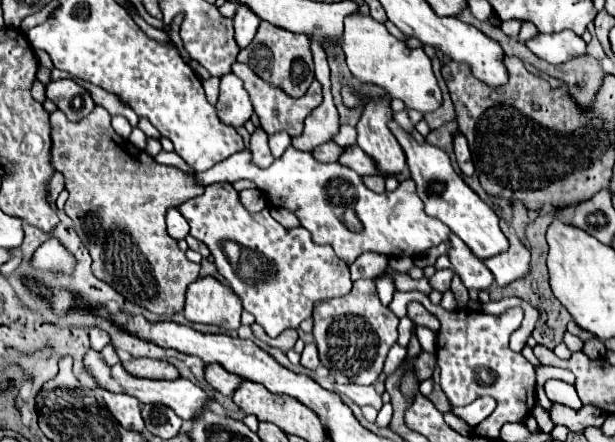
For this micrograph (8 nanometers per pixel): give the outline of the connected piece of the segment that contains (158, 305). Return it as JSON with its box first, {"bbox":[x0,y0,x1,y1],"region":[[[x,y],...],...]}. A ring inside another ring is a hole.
{"bbox":[51,107,203,315],"region":[[[95,107],[95,111],[91,115],[87,115],[85,119],[81,121],[69,121],[61,109],[55,109],[51,113],[51,139],[53,139],[53,153],[51,153],[51,163],[55,167],[55,171],[61,171],[65,175],[65,189],[69,191],[69,199],[65,203],[65,213],[71,217],[73,221],[73,229],[75,233],[79,235],[79,239],[83,241],[83,245],[89,249],[91,257],[93,257],[93,273],[95,277],[99,277],[101,281],[105,281],[107,285],[111,285],[113,289],[117,289],[127,301],[133,301],[145,309],[149,309],[151,313],[157,313],[157,315],[175,315],[179,311],[183,311],[183,305],[185,305],[185,291],[189,287],[189,283],[193,283],[197,277],[199,277],[199,265],[197,263],[191,263],[187,257],[185,257],[185,251],[179,249],[177,241],[167,233],[167,225],[165,225],[165,213],[169,207],[173,205],[181,205],[183,201],[191,199],[191,197],[197,197],[203,193],[203,185],[197,185],[197,179],[195,179],[195,173],[191,171],[181,171],[173,165],[161,165],[157,163],[147,151],[141,151],[137,149],[133,143],[129,143],[127,139],[119,137],[117,133],[113,133],[111,125],[109,125],[109,119],[111,115],[103,109],[103,107]]]}

